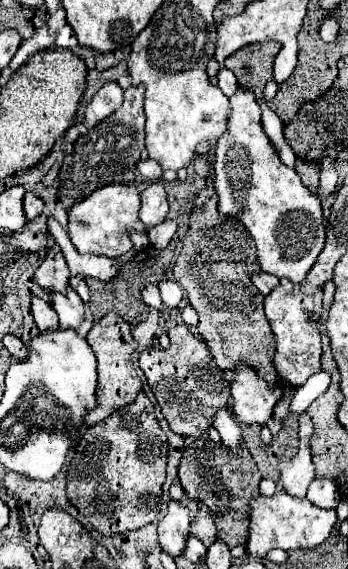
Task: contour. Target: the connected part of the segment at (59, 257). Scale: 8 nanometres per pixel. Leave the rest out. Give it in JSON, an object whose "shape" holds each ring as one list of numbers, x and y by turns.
{"shape":[[48,235,46,237,46,249,48,249,48,255,46,259,42,261,42,265,38,267,36,271,36,283,48,291,64,291,68,287,68,281,70,281,70,269,66,265,66,259,60,251,60,247,56,245,56,241]]}

